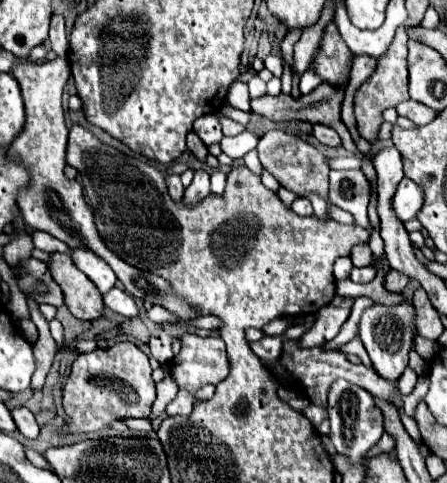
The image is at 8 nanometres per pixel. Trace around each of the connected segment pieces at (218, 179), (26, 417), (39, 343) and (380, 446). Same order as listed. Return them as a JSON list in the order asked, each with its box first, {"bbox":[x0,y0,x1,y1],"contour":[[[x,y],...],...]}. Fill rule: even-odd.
[{"bbox":[211,169,225,195],"contour":[[[215,169],[213,173],[211,173],[211,191],[215,193],[215,195],[221,195],[223,193],[223,189],[225,189],[225,173],[221,171],[221,169]]]},{"bbox":[11,407,39,439],"contour":[[[27,407],[13,409],[11,415],[13,415],[13,419],[15,419],[17,429],[19,429],[27,439],[37,439],[37,437],[39,437],[39,425],[37,425],[33,413],[31,413]]]},{"bbox":[27,299,55,391],"contour":[[[27,299],[27,303],[29,303],[31,319],[33,319],[33,323],[35,323],[37,329],[39,329],[39,339],[37,339],[35,345],[33,345],[33,349],[35,349],[35,359],[37,359],[37,371],[35,371],[35,375],[33,375],[31,389],[33,389],[33,391],[41,391],[43,385],[45,385],[47,373],[49,373],[49,369],[51,369],[51,363],[53,363],[53,359],[55,359],[55,355],[53,355],[53,351],[55,351],[55,341],[53,341],[53,337],[51,337],[51,333],[49,333],[49,323],[41,317],[41,313],[39,313],[39,309],[37,309],[37,303],[31,301],[31,299]]]},{"bbox":[365,433,395,458],"contour":[[[385,433],[381,439],[379,439],[379,443],[369,451],[369,455],[365,455],[365,458],[375,457],[375,455],[383,455],[383,453],[389,453],[389,451],[393,451],[395,449],[395,439],[389,435],[389,433]]]}]

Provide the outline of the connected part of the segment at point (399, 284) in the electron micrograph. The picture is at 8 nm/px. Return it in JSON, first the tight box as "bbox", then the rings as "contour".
{"bbox":[385,269,409,293],"contour":[[[391,269],[391,271],[387,273],[385,281],[387,281],[387,285],[385,285],[385,287],[387,287],[389,291],[401,293],[401,291],[403,291],[403,287],[409,283],[409,277],[407,277],[407,275],[403,275],[403,273],[399,273],[397,269]]]}

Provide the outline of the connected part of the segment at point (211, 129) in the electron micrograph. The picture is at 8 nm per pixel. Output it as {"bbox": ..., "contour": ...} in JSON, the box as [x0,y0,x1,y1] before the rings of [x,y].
{"bbox":[193,115,223,145],"contour":[[[205,115],[205,117],[197,119],[197,121],[193,123],[193,131],[203,139],[205,145],[219,143],[219,141],[223,139],[221,123],[219,123],[219,117],[217,117],[217,115]]]}

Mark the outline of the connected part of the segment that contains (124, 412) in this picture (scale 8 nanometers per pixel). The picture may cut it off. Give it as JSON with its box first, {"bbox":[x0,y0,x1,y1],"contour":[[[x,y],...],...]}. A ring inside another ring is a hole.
{"bbox":[63,341,155,433],"contour":[[[119,341],[109,349],[95,349],[75,359],[69,379],[63,387],[63,407],[69,415],[65,431],[89,433],[109,427],[111,421],[121,417],[149,417],[155,401],[155,381],[151,377],[149,357],[133,343]],[[137,403],[143,411],[133,411]]]}

